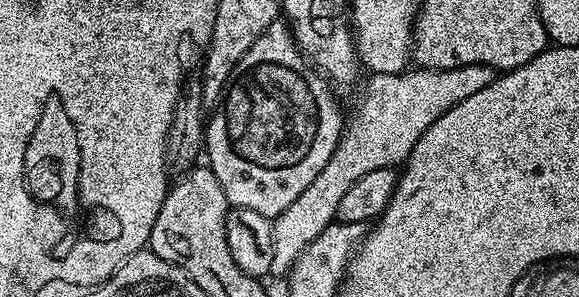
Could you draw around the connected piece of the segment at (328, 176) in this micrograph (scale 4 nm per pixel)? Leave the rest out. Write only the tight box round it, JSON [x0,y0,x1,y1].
[270,64,494,275]

